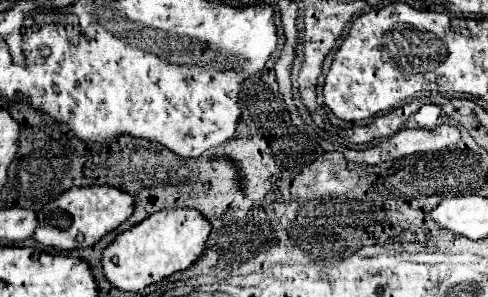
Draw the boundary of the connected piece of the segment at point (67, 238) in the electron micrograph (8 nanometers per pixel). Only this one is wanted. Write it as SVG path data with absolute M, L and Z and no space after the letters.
M111 186L71 188L69 192L63 192L59 198L45 204L43 224L41 224L41 210L37 212L39 226L33 232L33 240L39 242L41 246L65 252L75 248L87 248L93 246L101 236L123 224L131 216L131 212L133 212L133 198L117 188Z

